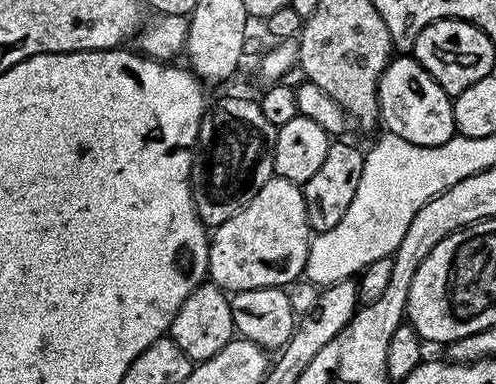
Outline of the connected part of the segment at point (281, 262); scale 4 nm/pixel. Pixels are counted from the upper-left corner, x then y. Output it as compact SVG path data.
M275 175L271 177L268 183L264 183L264 187L260 187L260 191L256 191L256 195L252 195L252 199L247 201L245 207L243 207L240 211L236 211L236 215L232 215L232 219L228 219L225 223L223 223L223 225L217 226L217 228L213 230L212 236L210 237L210 250L208 251L208 267L210 268L208 274L209 280L213 282L213 284L217 285L219 289L229 291L231 294L243 293L249 289L289 287L303 276L311 240L312 230L310 224L308 223L308 211L304 207L302 186Z

